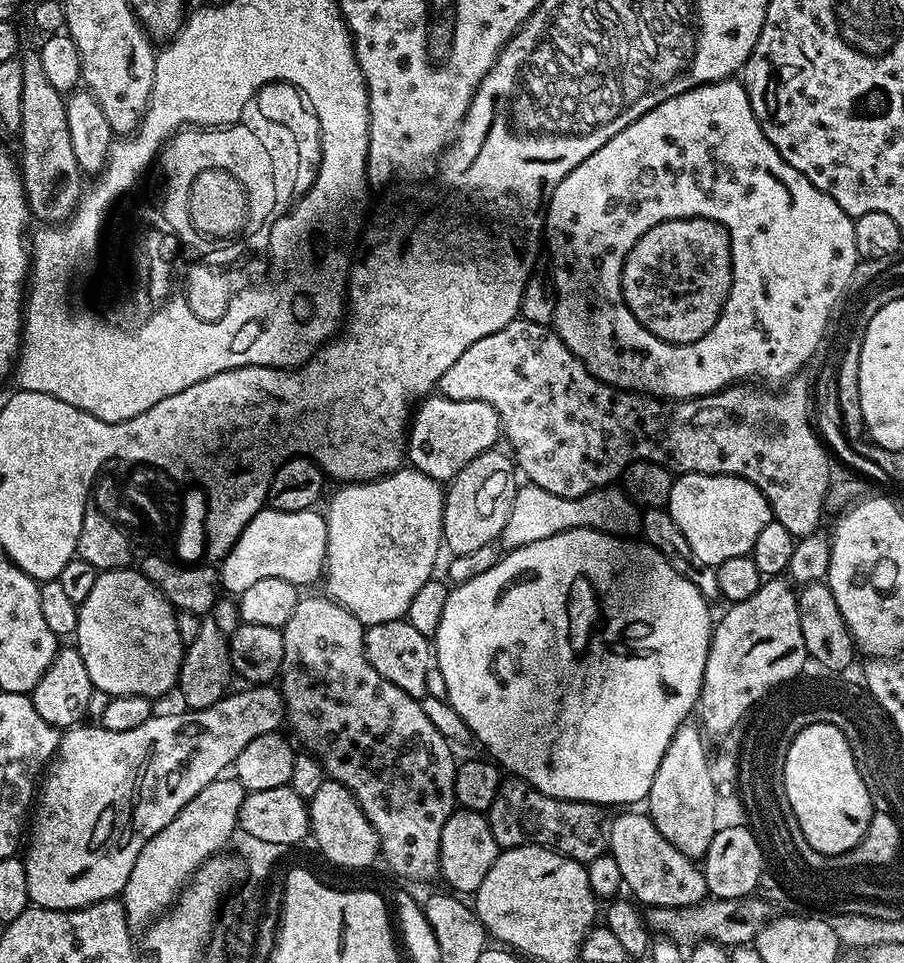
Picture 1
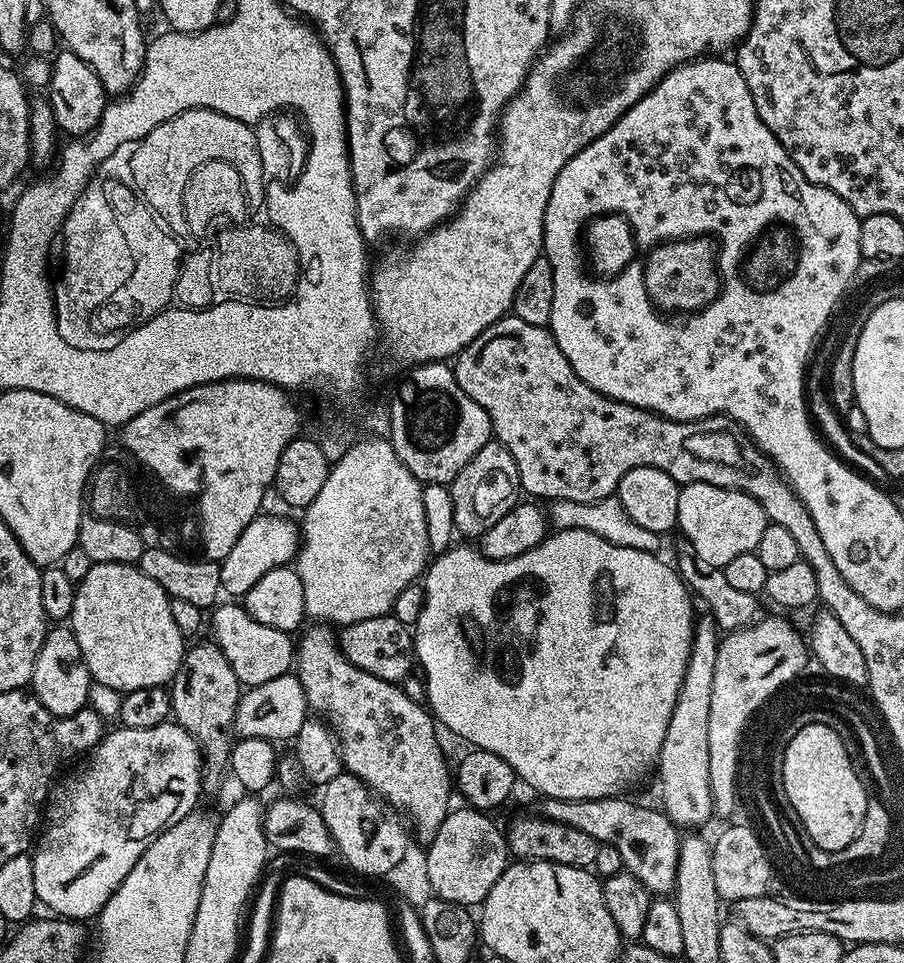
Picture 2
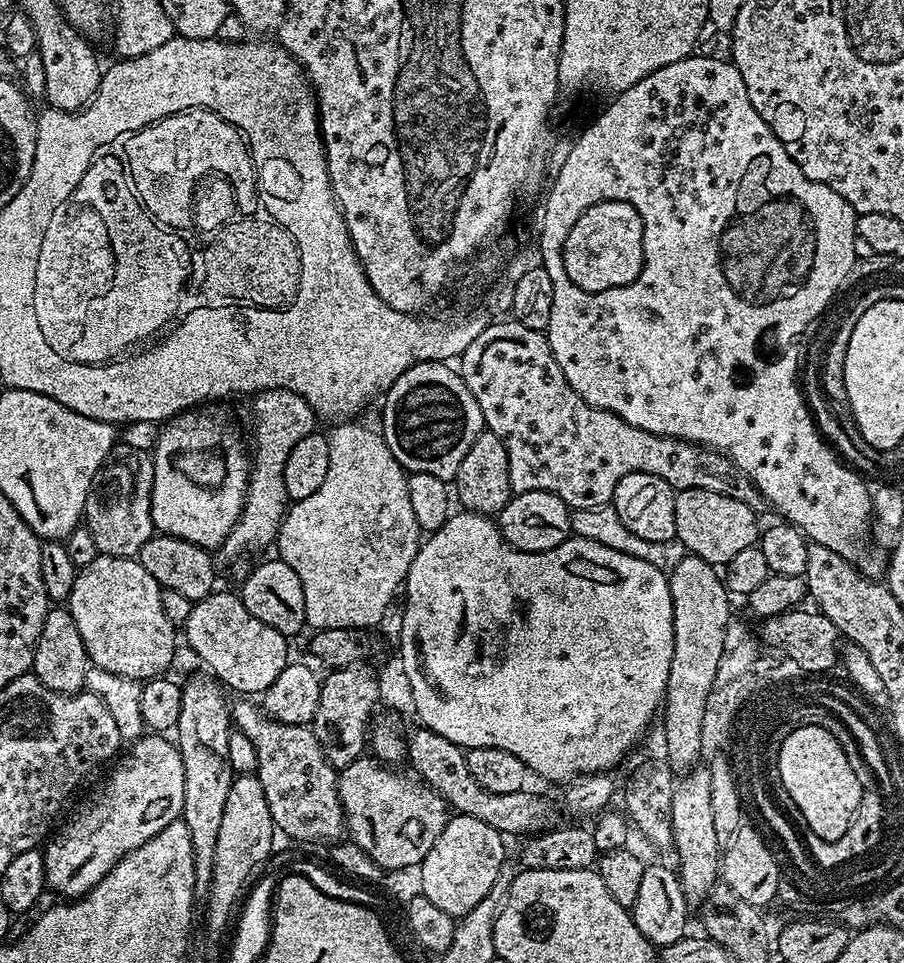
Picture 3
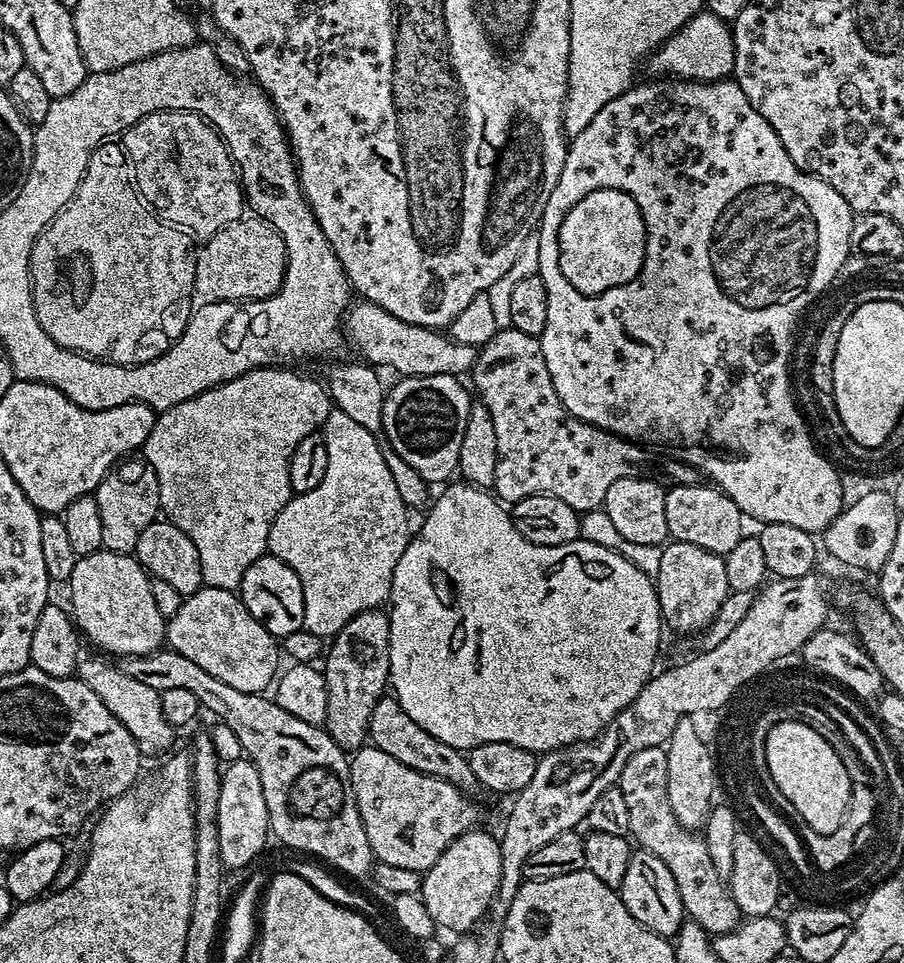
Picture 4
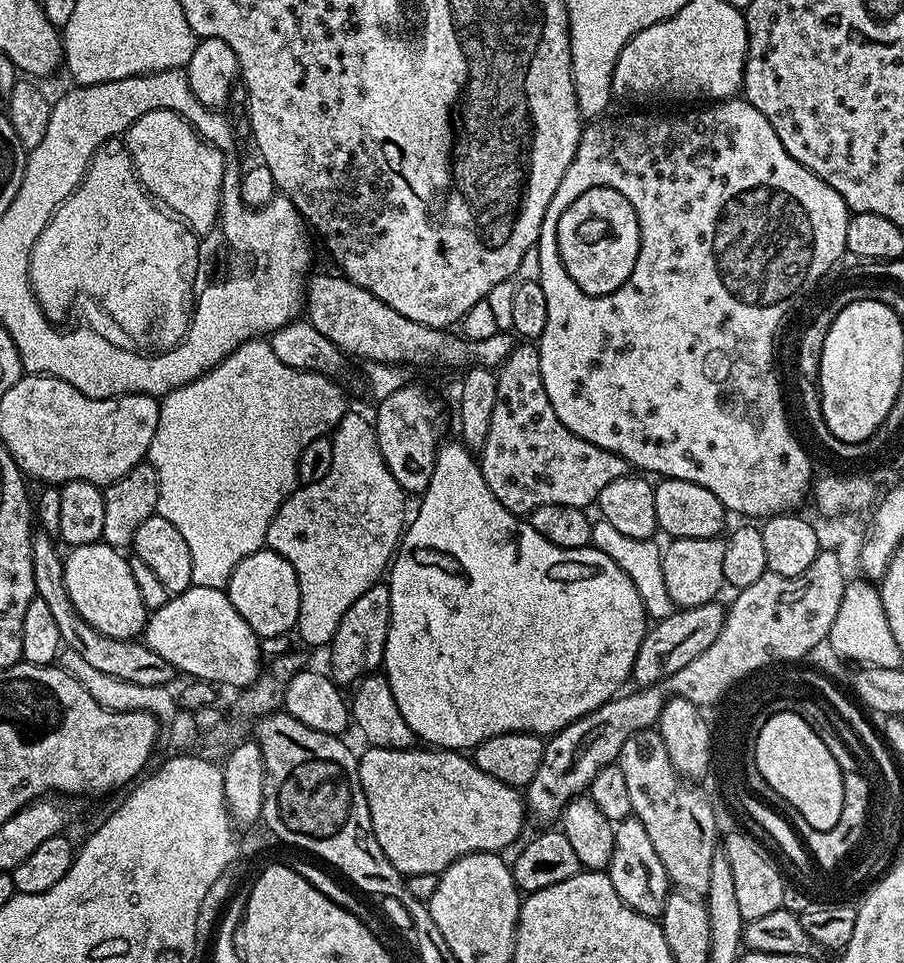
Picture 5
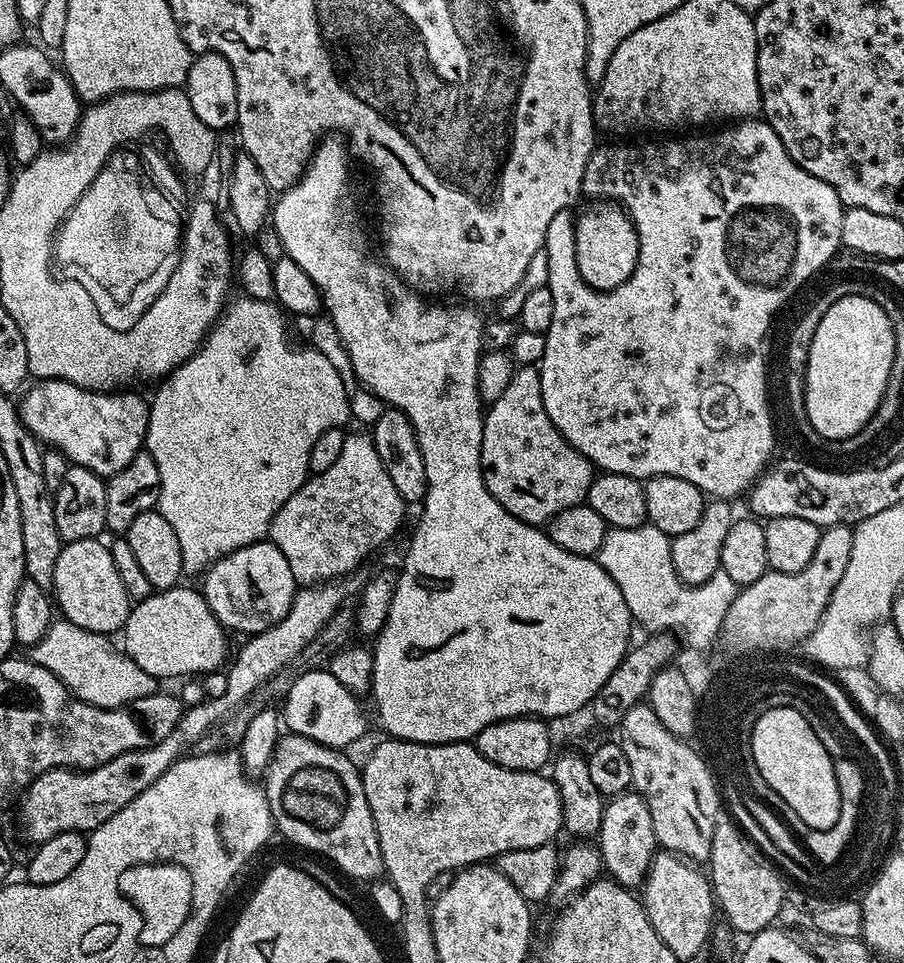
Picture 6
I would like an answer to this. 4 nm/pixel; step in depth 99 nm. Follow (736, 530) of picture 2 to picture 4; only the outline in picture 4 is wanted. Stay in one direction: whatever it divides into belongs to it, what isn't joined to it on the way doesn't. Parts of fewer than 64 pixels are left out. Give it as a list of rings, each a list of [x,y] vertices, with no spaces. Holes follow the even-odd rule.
[[[711,483],[677,484],[669,487],[664,497],[666,498],[666,526],[672,540],[690,542],[694,546],[702,546],[702,550],[710,550],[714,554],[725,557],[746,535],[744,513],[725,492],[721,492]]]

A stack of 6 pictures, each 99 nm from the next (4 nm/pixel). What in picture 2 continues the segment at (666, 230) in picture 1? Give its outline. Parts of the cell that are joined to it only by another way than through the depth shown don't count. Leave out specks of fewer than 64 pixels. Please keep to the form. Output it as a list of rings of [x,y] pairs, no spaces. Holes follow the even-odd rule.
[[[708,236],[669,240],[647,253],[643,261],[645,288],[653,307],[668,313],[691,314],[711,304],[722,287],[719,277],[718,246]]]

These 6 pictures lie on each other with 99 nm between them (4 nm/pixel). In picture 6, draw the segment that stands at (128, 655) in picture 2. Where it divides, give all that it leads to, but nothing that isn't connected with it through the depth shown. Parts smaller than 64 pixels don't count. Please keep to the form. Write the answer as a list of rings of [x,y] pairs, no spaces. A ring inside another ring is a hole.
[[[103,539],[70,540],[61,547],[58,562],[54,566],[54,582],[51,591],[54,593],[54,604],[59,615],[65,620],[74,622],[74,626],[82,626],[91,632],[105,634],[119,633],[127,622],[130,601],[126,594],[126,586],[122,586],[122,578],[118,578],[118,569],[114,566],[111,547],[103,544]]]

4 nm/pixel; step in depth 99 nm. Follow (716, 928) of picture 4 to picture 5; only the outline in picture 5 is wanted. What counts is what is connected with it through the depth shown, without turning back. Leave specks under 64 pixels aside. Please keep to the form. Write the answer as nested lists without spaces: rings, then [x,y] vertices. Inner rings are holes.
[[[659,731],[635,732],[626,738],[618,763],[626,777],[632,816],[646,826],[646,834],[662,866],[666,866],[669,881],[688,894],[707,893],[710,865],[718,850],[716,812],[711,802],[692,785],[695,783],[674,770],[674,762],[666,754],[666,742],[662,742]]]

